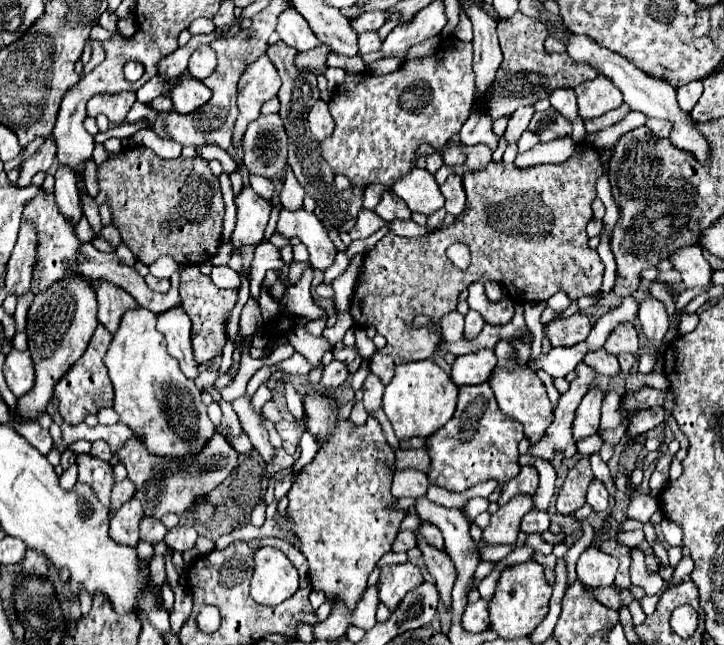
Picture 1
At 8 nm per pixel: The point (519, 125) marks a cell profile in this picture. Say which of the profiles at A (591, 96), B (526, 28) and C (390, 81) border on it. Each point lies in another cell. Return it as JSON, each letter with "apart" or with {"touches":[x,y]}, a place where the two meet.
{"A":"apart","B":{"touches":[519,107]},"C":"apart"}

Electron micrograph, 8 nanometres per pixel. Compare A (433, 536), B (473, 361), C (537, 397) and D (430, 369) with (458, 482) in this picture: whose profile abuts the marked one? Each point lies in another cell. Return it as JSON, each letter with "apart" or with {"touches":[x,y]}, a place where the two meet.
{"A":"apart","B":{"touches":[473,384]},"C":{"touches":[503,411]},"D":{"touches":[450,418]}}

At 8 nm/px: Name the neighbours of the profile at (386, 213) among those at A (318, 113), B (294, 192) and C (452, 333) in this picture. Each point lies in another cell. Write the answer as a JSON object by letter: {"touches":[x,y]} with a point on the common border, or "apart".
{"A":"apart","B":"apart","C":"apart"}

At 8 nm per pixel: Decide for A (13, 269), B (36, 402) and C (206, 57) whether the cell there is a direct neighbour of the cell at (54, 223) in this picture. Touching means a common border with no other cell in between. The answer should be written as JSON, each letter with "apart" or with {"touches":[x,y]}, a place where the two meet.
{"A":{"touches":[37,240]},"B":{"touches":[57,281]},"C":"apart"}

